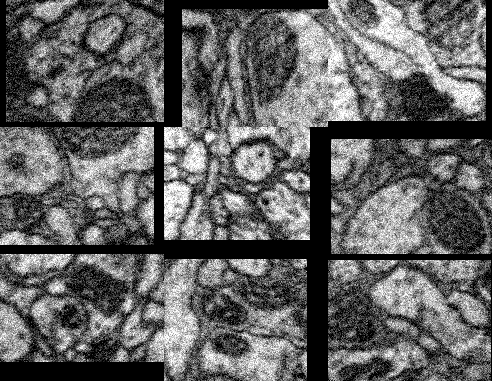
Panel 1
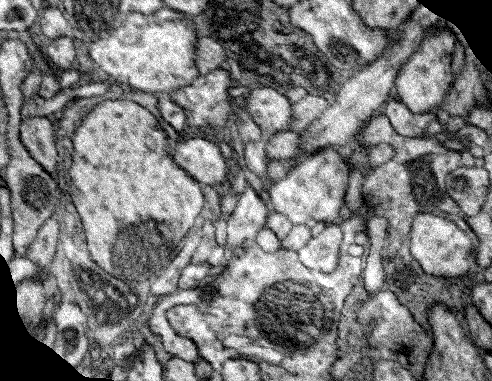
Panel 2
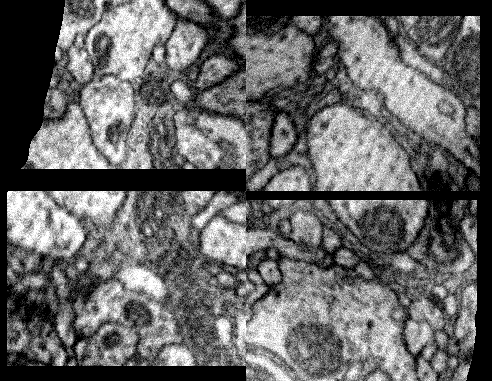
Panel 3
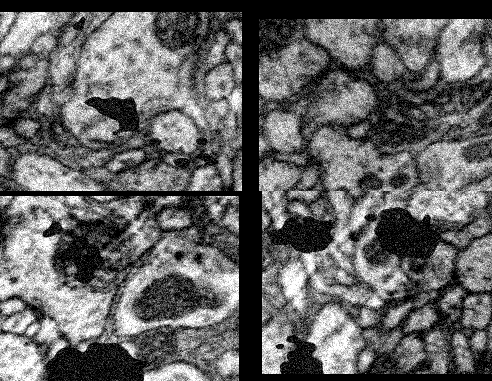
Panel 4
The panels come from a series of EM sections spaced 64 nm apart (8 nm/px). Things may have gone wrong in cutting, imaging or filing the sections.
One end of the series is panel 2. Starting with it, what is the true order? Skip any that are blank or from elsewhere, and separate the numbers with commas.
2, 1, 4, 3

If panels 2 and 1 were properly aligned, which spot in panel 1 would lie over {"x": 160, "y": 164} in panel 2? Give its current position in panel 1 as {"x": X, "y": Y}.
{"x": 273, "y": 133}

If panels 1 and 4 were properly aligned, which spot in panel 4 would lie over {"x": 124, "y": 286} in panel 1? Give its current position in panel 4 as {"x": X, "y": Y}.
{"x": 362, "y": 249}

